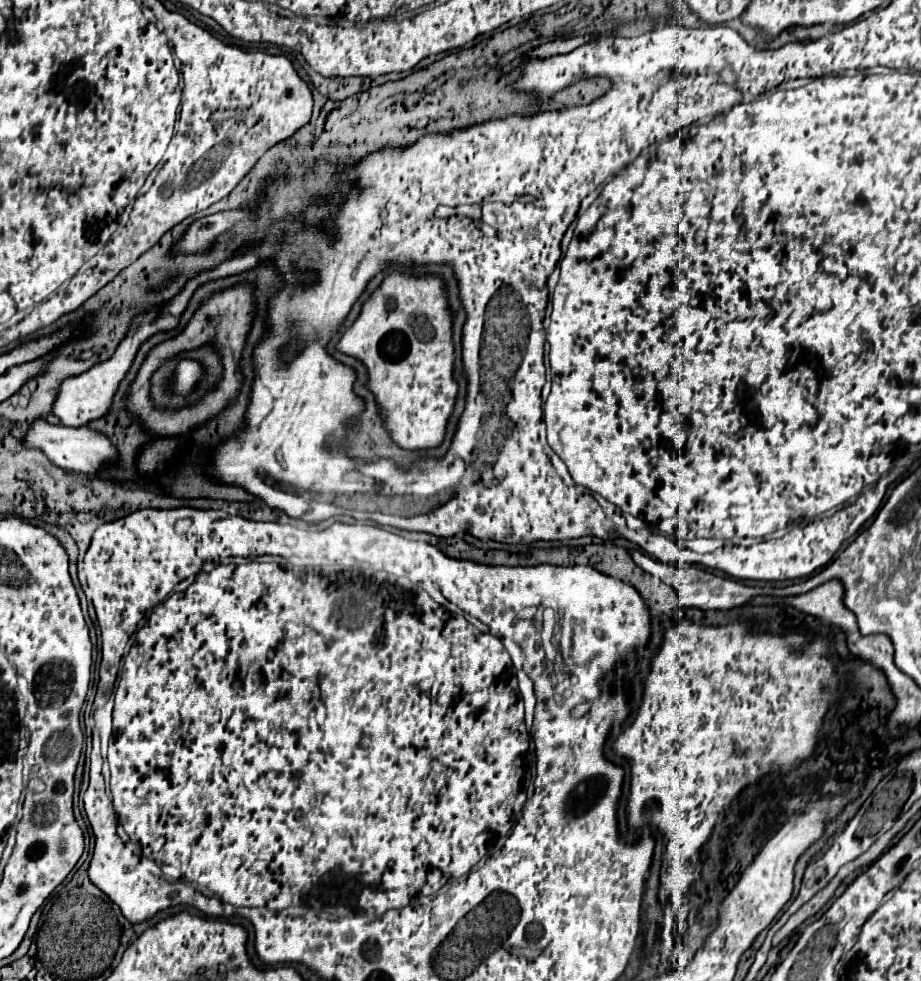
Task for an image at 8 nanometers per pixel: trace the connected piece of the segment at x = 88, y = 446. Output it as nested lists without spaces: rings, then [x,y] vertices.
[[[37,417],[35,421],[29,423],[25,437],[21,439],[21,443],[29,449],[39,449],[43,451],[49,461],[61,469],[69,469],[69,471],[81,471],[87,475],[93,475],[99,465],[103,465],[105,461],[115,459],[115,449],[109,443],[109,439],[97,431],[91,431],[89,427],[65,427],[65,425],[51,425],[49,421],[45,421],[43,417]]]

